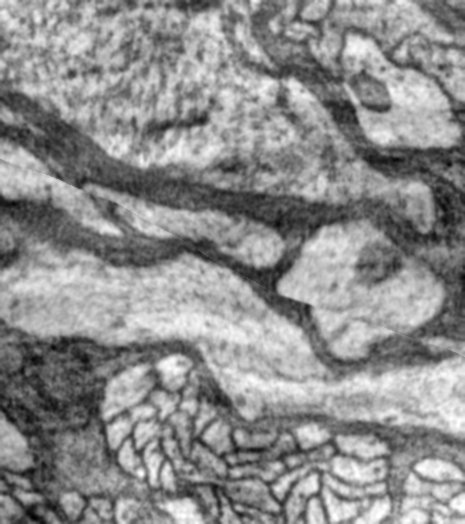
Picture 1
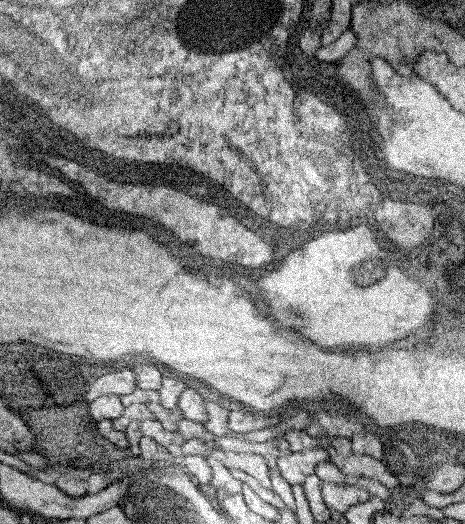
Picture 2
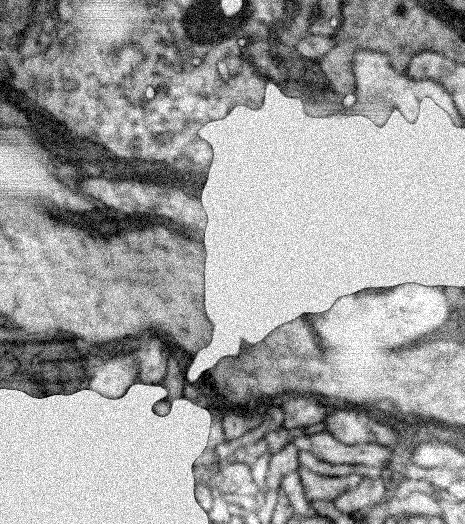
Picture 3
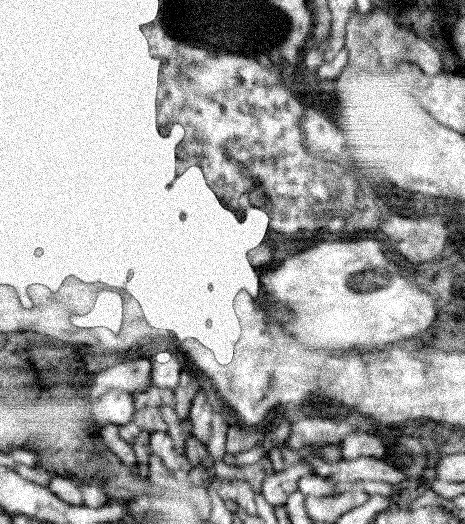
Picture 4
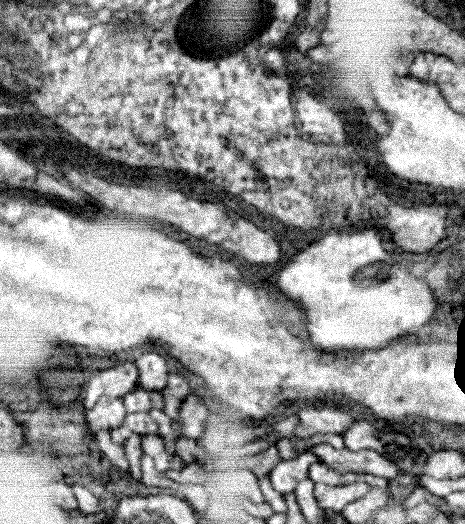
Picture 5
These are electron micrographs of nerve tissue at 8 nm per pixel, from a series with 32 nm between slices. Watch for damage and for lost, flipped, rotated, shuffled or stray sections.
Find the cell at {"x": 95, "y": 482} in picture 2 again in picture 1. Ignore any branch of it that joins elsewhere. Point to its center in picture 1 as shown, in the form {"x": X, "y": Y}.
{"x": 102, "y": 506}

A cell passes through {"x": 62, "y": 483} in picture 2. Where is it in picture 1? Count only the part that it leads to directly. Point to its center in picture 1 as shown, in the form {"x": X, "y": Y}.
{"x": 74, "y": 505}

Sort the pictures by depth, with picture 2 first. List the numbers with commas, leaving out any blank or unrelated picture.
2, 4, 5, 3, 1

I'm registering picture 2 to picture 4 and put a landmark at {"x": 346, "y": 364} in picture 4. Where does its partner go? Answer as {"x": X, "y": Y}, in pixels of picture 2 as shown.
{"x": 358, "y": 364}

